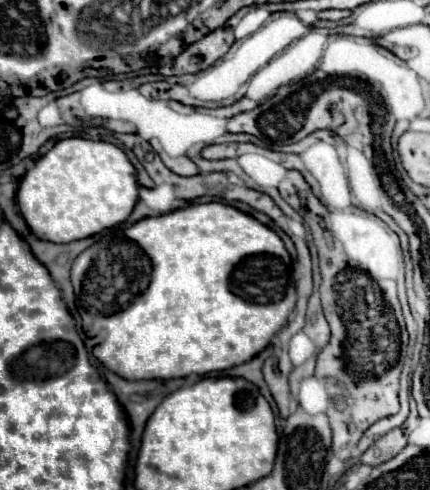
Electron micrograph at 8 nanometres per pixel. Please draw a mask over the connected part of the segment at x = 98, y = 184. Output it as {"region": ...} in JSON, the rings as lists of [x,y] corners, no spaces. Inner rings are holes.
{"region":[[[70,137],[58,141],[20,179],[18,207],[38,239],[70,243],[124,223],[138,201],[136,169],[126,153],[106,141]]]}

